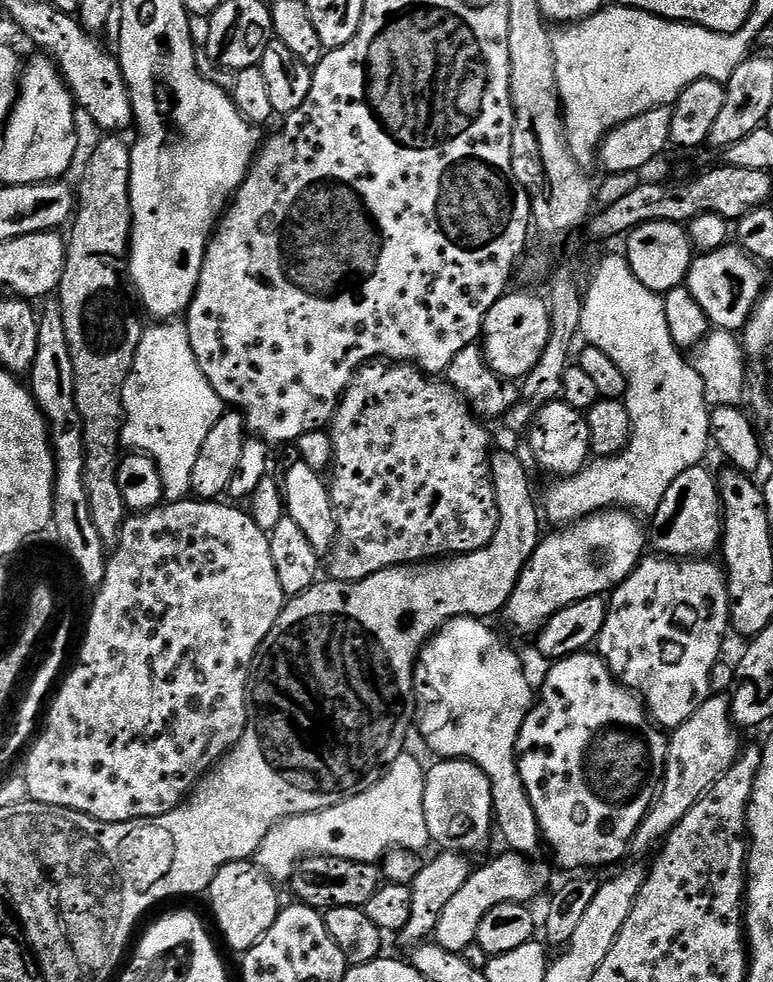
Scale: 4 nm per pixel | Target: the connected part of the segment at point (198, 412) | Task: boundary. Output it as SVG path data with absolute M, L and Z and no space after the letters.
M156 322L145 327L134 366L124 383L124 428L120 442L125 449L156 461L165 501L189 499L194 462L202 454L206 434L214 430L226 411L214 386L202 374L190 346L188 329L180 322Z

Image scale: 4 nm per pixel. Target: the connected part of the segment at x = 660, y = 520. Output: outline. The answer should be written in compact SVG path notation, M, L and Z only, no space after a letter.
M697 466L682 470L666 490L650 524L650 548L665 558L704 558L722 544L722 501L717 477Z

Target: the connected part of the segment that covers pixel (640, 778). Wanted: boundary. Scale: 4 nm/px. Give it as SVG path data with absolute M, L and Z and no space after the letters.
M595 651L564 656L549 668L544 685L539 685L538 699L520 727L516 765L530 794L530 806L538 814L543 843L552 847L565 873L576 874L612 864L629 851L632 836L658 795L669 737L652 723L640 697L613 676Z

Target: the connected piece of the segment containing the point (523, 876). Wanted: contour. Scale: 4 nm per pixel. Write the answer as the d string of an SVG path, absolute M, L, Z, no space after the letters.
M504 850L501 856L493 858L489 864L484 864L475 869L472 877L446 902L442 914L438 918L438 926L434 933L435 943L441 944L446 950L463 954L466 946L476 943L478 926L482 918L494 906L499 904L528 904L536 896L536 891L540 888L540 880L536 877L536 872L531 868L529 861L525 857L519 856L511 850Z

